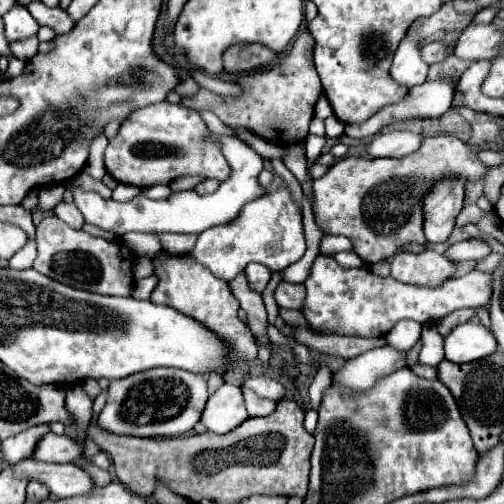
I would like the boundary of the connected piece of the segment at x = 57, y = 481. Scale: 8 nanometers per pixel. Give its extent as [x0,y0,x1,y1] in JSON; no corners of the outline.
[12,459,94,497]

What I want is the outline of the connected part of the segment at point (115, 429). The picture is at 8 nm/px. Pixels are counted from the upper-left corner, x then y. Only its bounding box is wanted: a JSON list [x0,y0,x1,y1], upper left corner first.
[98,367,208,437]

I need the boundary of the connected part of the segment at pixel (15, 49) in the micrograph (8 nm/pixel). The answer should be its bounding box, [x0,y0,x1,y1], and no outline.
[10,37,38,59]

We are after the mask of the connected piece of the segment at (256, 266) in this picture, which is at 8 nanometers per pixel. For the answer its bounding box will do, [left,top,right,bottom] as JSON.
[244,263,270,293]

